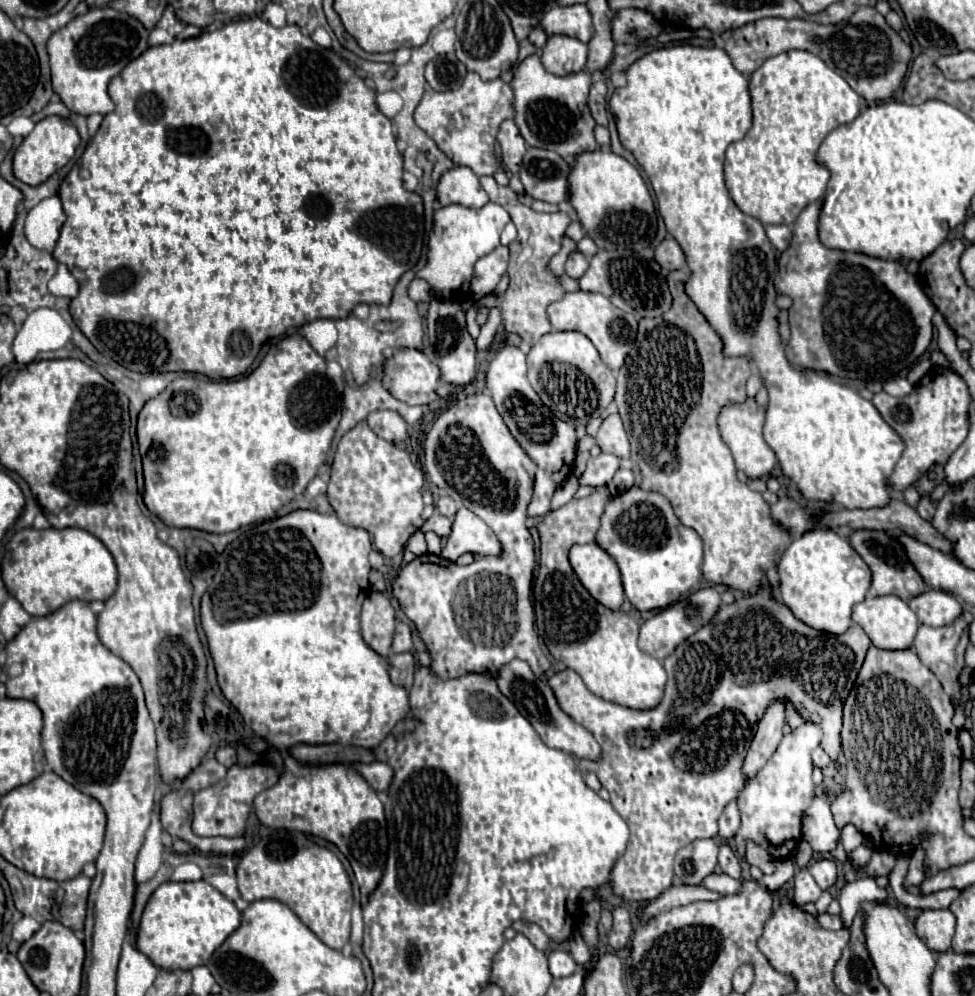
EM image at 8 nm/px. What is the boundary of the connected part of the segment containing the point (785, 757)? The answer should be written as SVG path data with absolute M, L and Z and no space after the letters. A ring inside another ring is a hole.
M804 722L800 728L792 730L782 738L774 756L744 788L744 792L738 798L742 826L734 836L736 852L740 856L744 856L748 838L754 840L756 844L762 844L772 858L786 858L792 854L792 850L800 840L802 814L814 798L812 750L820 744L820 740L822 740L822 728L818 728L818 724L814 722Z

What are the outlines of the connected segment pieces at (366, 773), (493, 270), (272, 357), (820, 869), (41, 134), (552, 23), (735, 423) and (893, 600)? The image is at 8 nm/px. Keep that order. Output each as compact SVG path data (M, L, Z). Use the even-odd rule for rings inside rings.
M372 762L372 764L354 764L354 768L366 778L366 782L376 792L388 792L390 780L394 778L394 770L384 762Z
M498 246L490 254L482 256L476 262L474 280L472 280L474 298L480 300L492 294L500 278L506 274L506 268L508 268L508 246Z
M294 332L286 338L282 338L278 344L274 344L268 350L268 354L264 356L264 360L260 362L260 366L252 374L248 374L240 380L214 382L214 380L200 380L194 376L176 378L166 386L164 392L160 392L156 398L148 400L146 406L142 408L142 412L138 414L136 436L138 436L142 464L144 464L144 504L166 526L196 528L196 530L204 530L204 532L212 532L212 534L224 534L224 532L238 530L240 526L272 520L272 518L276 518L276 512L284 504L288 504L294 496L302 494L306 490L306 486L310 484L310 480L318 474L318 468L324 464L326 452L328 452L334 432L338 428L340 410L342 410L342 398L340 398L340 392L336 390L336 386L330 384L330 380L326 376L326 360L298 332Z
M818 860L818 862L812 862L810 864L810 874L814 876L816 884L822 888L822 890L828 890L830 886L834 886L836 882L836 864L832 860Z
M62 116L42 118L14 152L14 176L24 184L38 186L74 156L78 144L80 144L80 134L76 126L70 124L66 118Z
M586 4L554 6L550 12L544 14L540 24L548 36L566 34L582 42L588 42L592 38L592 16Z
M746 398L740 404L728 404L720 410L718 426L724 442L732 450L732 456L736 460L736 468L742 470L748 478L762 478L772 472L776 466L776 454L762 438L762 426L764 426L764 408L758 406L754 398Z
M868 596L864 602L854 606L852 620L858 626L862 626L862 630L868 634L870 642L876 648L882 648L882 650L910 648L912 642L914 642L914 636L918 632L918 618L916 618L916 614L898 596L874 596L874 598Z

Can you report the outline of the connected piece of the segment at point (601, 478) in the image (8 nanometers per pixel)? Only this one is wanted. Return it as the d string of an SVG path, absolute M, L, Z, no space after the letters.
M600 454L596 458L588 460L588 484L590 486L606 486L614 472L620 466L620 458L614 454Z

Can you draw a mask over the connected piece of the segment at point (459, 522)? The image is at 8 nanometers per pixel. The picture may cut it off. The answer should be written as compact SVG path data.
M460 508L456 512L452 534L448 536L446 548L442 550L442 558L454 562L464 552L480 556L498 556L498 552L502 552L502 544L498 544L498 538L488 528L488 524L474 516L474 512L468 508Z

